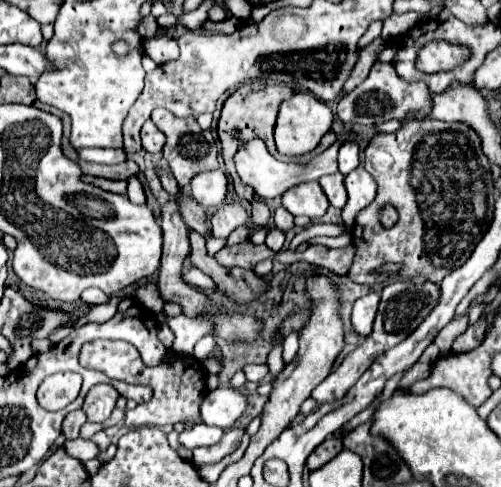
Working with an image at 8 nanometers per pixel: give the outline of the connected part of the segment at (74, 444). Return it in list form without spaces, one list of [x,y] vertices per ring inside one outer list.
[[[78,438],[78,440],[66,440],[64,444],[66,452],[72,454],[74,458],[86,462],[86,460],[92,460],[92,458],[98,458],[100,454],[100,448],[96,442],[92,440],[84,440],[84,438]]]

